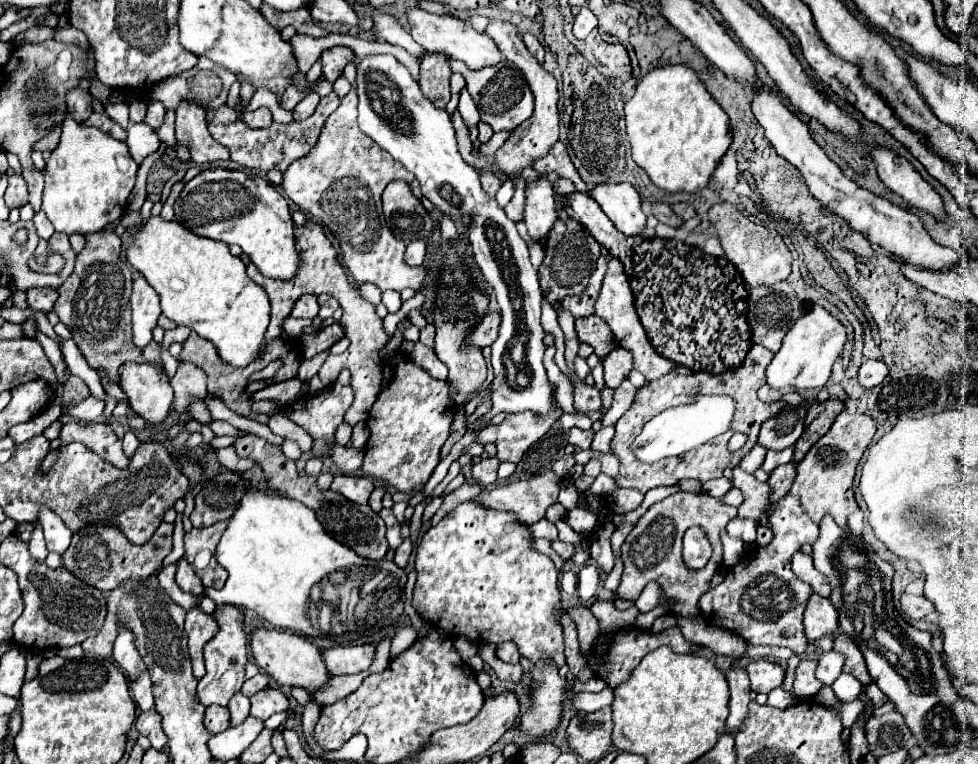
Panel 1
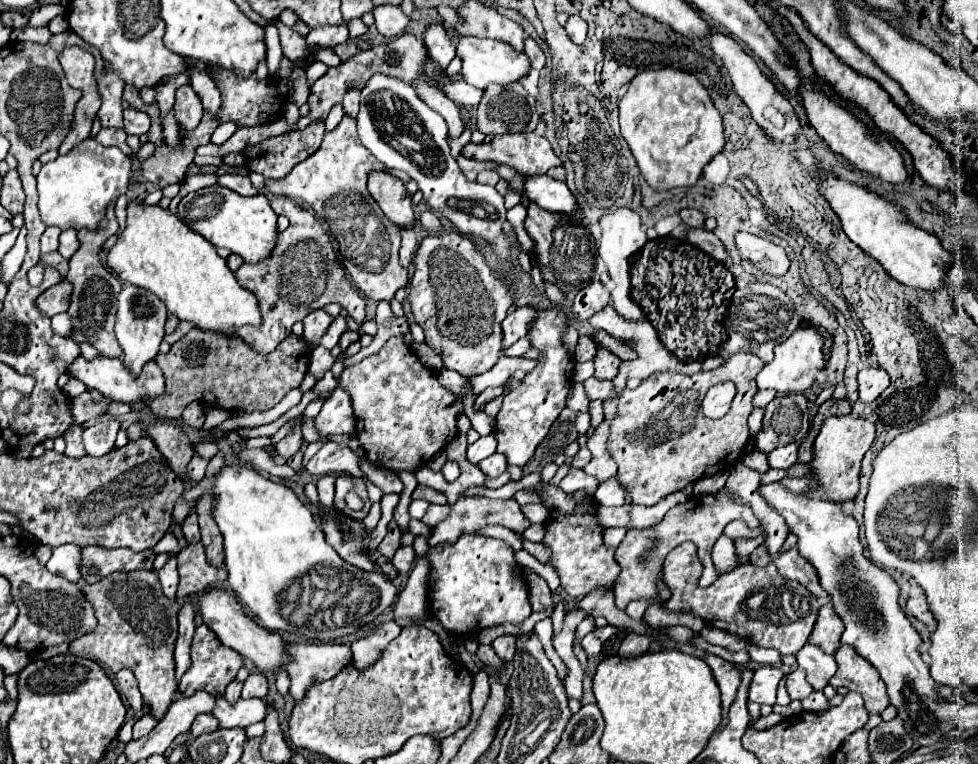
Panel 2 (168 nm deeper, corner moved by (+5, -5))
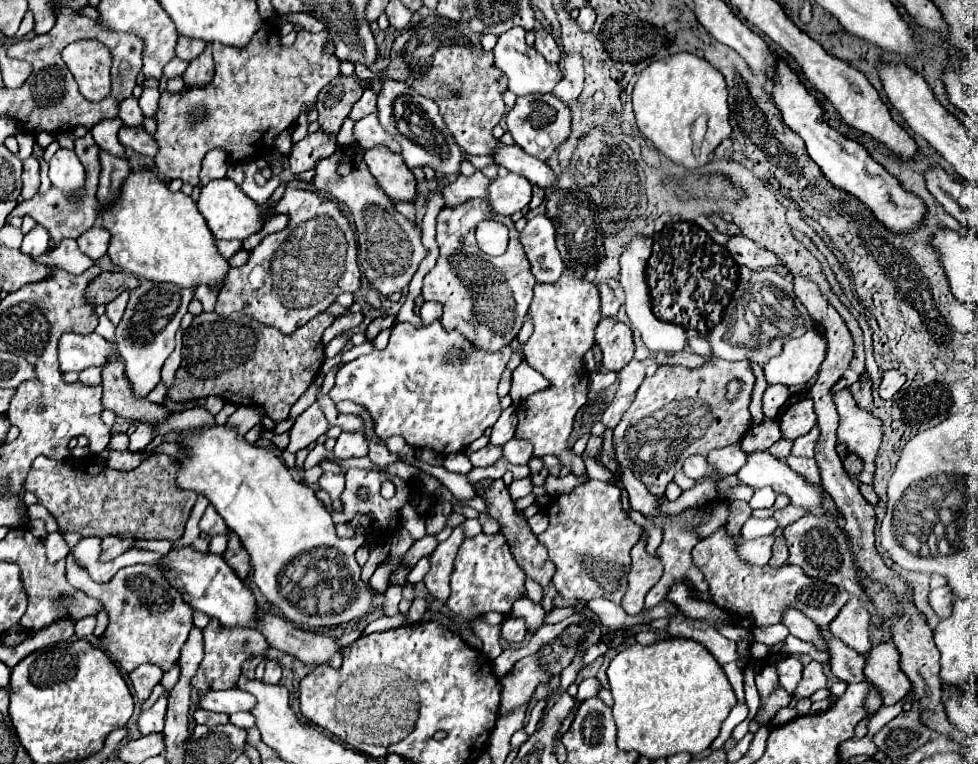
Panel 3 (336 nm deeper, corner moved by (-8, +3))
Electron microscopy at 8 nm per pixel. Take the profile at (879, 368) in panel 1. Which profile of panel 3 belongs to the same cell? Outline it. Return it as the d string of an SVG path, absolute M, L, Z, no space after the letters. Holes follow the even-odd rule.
M885 370L877 392L883 400L889 400L903 386L903 382L905 382L905 376L901 370Z

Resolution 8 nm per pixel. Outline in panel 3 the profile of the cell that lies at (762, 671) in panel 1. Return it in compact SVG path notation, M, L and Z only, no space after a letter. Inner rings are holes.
M785 656L775 664L775 668L777 668L781 688L785 688L789 694L793 694L797 684L799 684L799 680L801 680L803 664L795 656Z

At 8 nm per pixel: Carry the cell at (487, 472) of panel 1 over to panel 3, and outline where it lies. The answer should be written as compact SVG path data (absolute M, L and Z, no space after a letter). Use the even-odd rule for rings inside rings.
M513 438L503 446L503 458L507 458L511 464L527 464L529 458L533 456L531 452L533 452L533 448L527 440Z

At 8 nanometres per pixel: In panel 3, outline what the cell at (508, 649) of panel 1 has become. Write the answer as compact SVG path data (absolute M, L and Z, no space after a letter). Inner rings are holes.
M509 618L501 624L501 634L509 644L521 644L527 636L527 626L525 620L519 618Z

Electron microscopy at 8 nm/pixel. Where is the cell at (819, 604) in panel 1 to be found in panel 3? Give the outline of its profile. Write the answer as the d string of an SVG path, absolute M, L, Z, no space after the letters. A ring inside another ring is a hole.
M853 596L849 602L843 606L843 612L829 624L829 632L843 640L847 646L857 650L859 654L871 650L869 642L869 626L871 626L871 616L863 608L863 604Z

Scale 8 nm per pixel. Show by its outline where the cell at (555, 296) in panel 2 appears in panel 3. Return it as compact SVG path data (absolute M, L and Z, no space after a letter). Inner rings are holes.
M545 214L529 218L525 230L519 234L525 254L531 264L531 272L537 282L555 282L563 274L565 266L555 248L555 228Z

